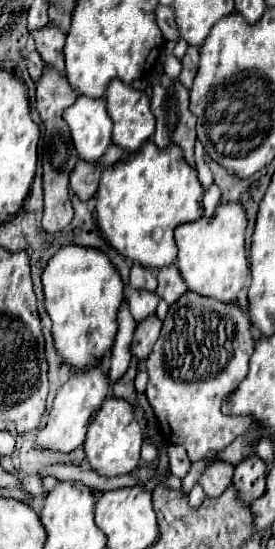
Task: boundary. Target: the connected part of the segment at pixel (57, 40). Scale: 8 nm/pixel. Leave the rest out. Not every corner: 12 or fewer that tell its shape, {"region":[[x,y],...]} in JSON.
{"region":[[55,25],[33,31],[41,59],[65,73],[65,33]]}

